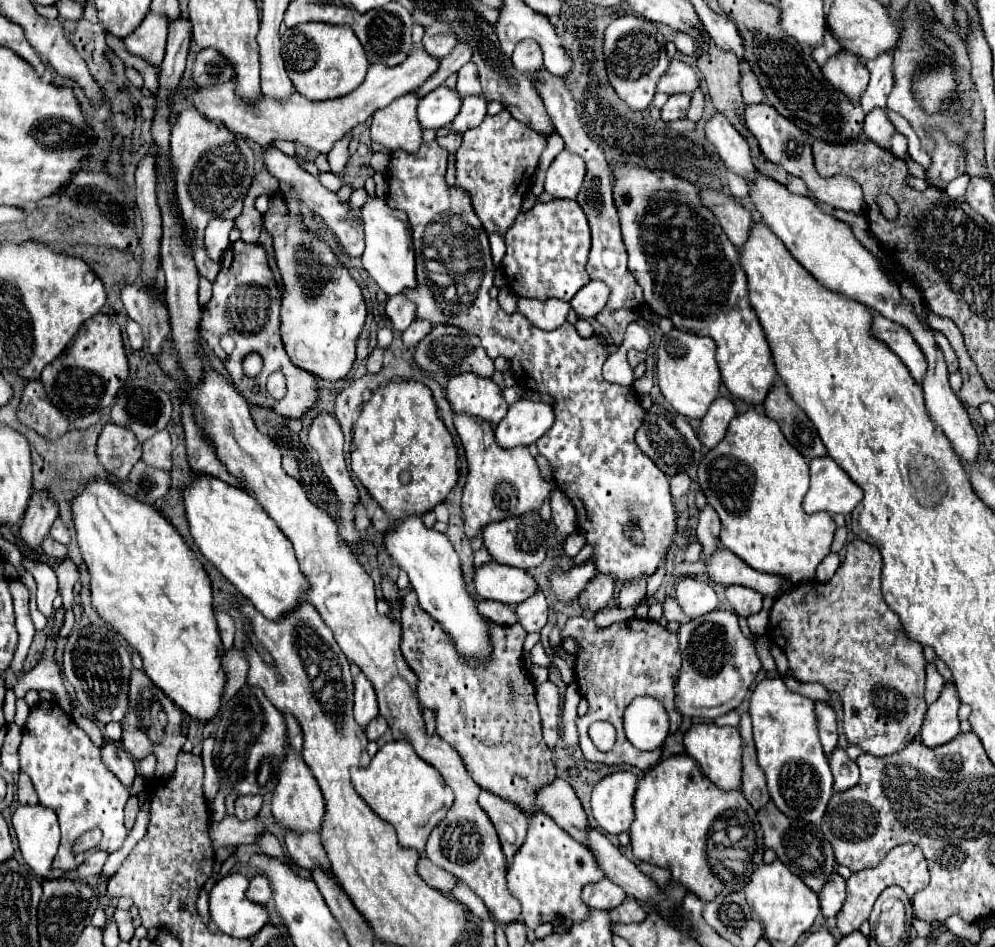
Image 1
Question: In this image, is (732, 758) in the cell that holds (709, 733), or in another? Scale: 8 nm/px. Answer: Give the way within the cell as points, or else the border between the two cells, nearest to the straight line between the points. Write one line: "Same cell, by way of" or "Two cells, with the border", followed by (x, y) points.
Same cell, by way of (719, 749)

